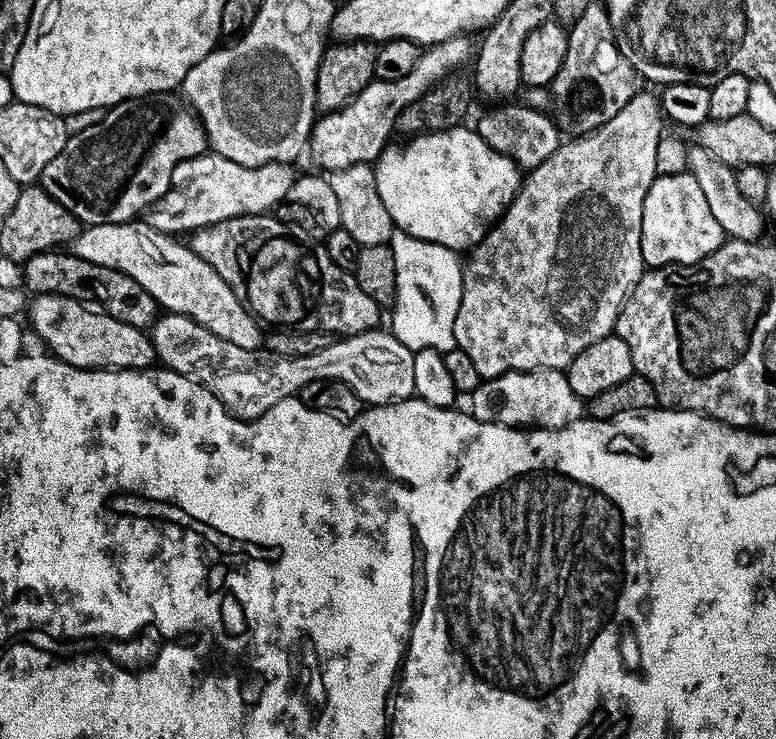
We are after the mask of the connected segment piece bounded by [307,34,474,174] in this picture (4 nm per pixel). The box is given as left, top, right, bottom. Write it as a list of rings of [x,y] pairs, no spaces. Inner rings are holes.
[[[467,35],[452,36],[440,44],[425,47],[418,58],[418,66],[410,70],[410,74],[397,80],[372,81],[352,99],[352,101],[336,112],[325,112],[312,126],[312,137],[308,140],[307,151],[312,152],[312,160],[317,169],[331,174],[346,166],[355,164],[372,164],[380,157],[380,153],[388,147],[396,132],[396,119],[402,114],[410,102],[422,98],[429,88],[439,84],[441,80],[453,75],[464,63],[474,56],[474,44]]]

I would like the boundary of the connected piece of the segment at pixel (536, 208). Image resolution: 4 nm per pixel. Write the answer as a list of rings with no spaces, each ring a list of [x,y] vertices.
[[[642,90],[637,96],[630,98],[630,102],[626,102],[626,106],[622,106],[622,110],[618,110],[618,114],[610,118],[610,122],[606,122],[598,130],[588,132],[584,136],[565,139],[558,146],[558,150],[554,150],[554,154],[546,158],[546,162],[542,162],[542,166],[531,169],[521,179],[518,194],[512,199],[504,215],[493,224],[480,243],[467,253],[462,302],[458,306],[458,318],[454,318],[454,338],[456,347],[463,350],[470,362],[474,362],[474,370],[478,370],[480,377],[491,378],[507,372],[529,372],[535,368],[564,370],[570,362],[574,362],[574,358],[578,358],[578,354],[582,354],[582,350],[586,350],[586,346],[613,335],[616,319],[628,299],[629,292],[646,271],[642,258],[642,202],[646,202],[646,194],[658,175],[656,159],[658,142],[662,135],[660,120],[662,121],[662,109],[659,99],[655,95],[651,96],[648,90]]]

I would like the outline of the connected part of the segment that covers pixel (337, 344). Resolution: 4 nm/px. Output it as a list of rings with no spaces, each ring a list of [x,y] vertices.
[[[373,330],[360,332],[357,336],[336,338],[330,346],[298,358],[274,358],[274,362],[282,362],[282,383],[279,387],[285,393],[299,394],[306,382],[340,380],[350,386],[354,394],[358,394],[358,398],[368,406],[413,399],[414,360],[412,349],[402,346],[402,342],[398,342],[398,338],[388,330]]]

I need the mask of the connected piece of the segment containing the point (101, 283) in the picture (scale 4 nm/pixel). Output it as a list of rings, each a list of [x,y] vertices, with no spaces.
[[[53,250],[34,254],[29,260],[23,261],[22,268],[24,268],[22,284],[29,293],[42,296],[46,294],[69,296],[85,302],[92,302],[92,299],[96,299],[95,303],[109,316],[118,318],[118,322],[126,322],[135,328],[151,329],[158,319],[156,299],[142,286],[138,286],[134,278],[113,268],[86,262],[86,258],[78,258],[72,255],[71,251]]]

